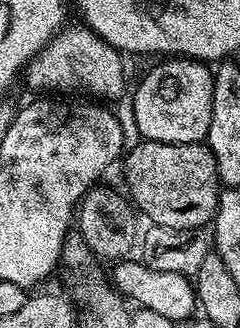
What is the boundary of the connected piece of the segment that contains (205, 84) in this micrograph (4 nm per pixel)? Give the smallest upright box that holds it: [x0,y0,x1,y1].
[134,56,214,144]

